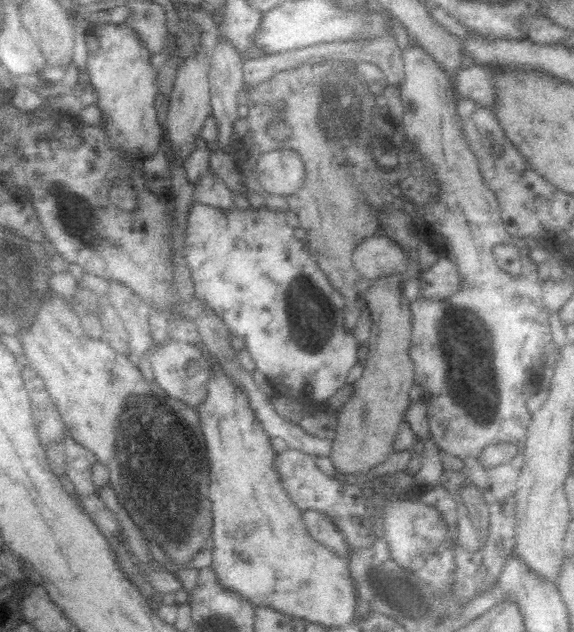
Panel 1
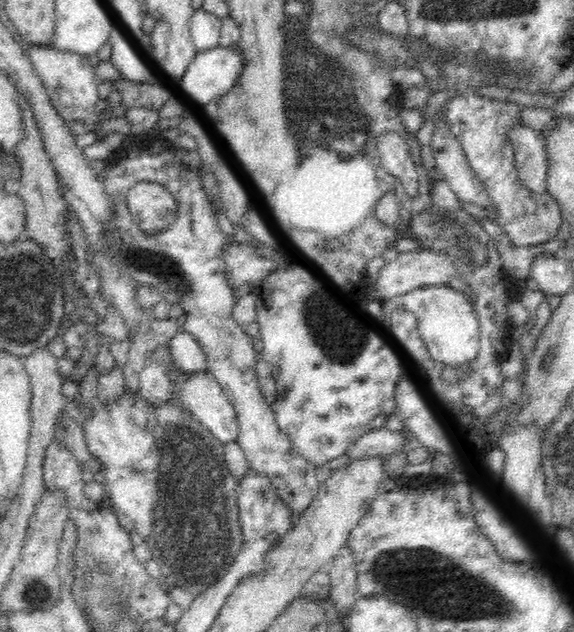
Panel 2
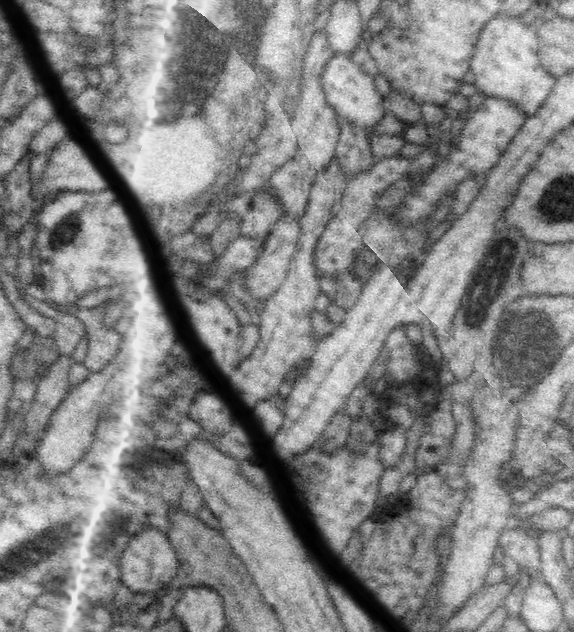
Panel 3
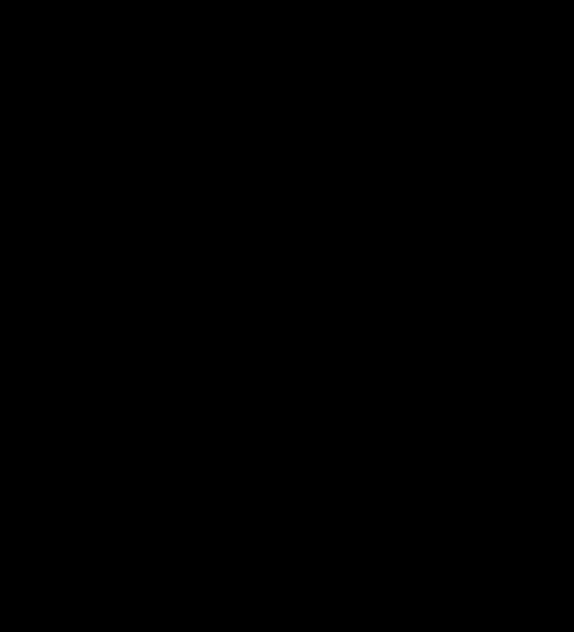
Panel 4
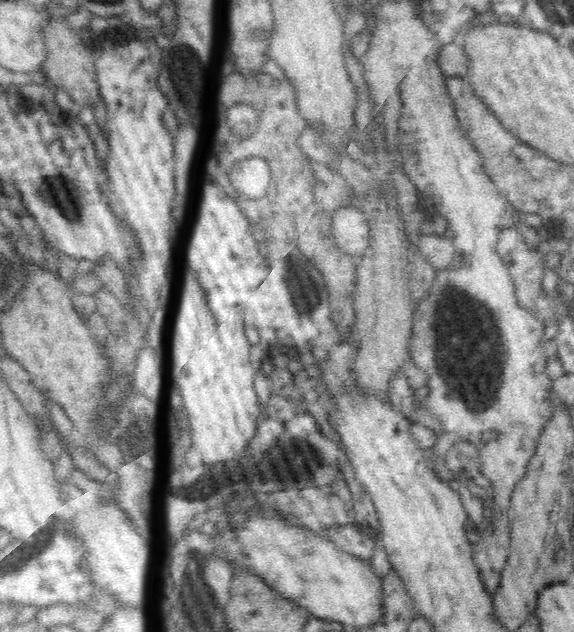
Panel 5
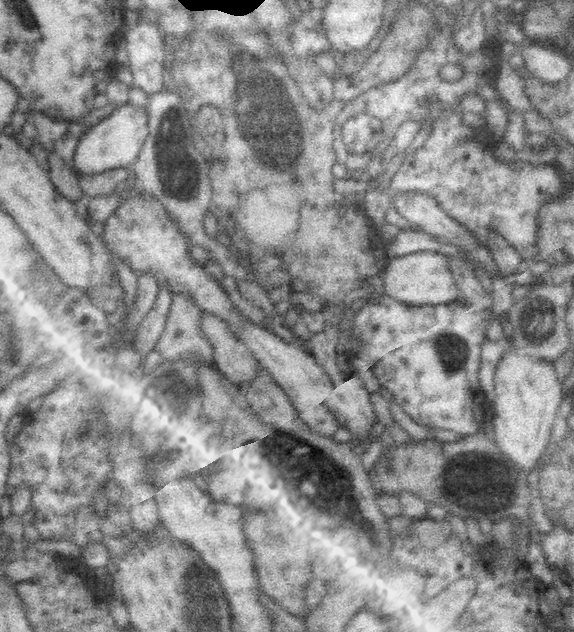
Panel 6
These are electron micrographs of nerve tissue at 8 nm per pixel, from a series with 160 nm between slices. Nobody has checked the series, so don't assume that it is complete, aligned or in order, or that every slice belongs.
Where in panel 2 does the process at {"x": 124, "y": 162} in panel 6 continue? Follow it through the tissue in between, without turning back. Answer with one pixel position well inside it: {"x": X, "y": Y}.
{"x": 213, "y": 73}

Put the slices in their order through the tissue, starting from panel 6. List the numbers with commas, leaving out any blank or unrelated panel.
6, 3, 2, 1, 5

